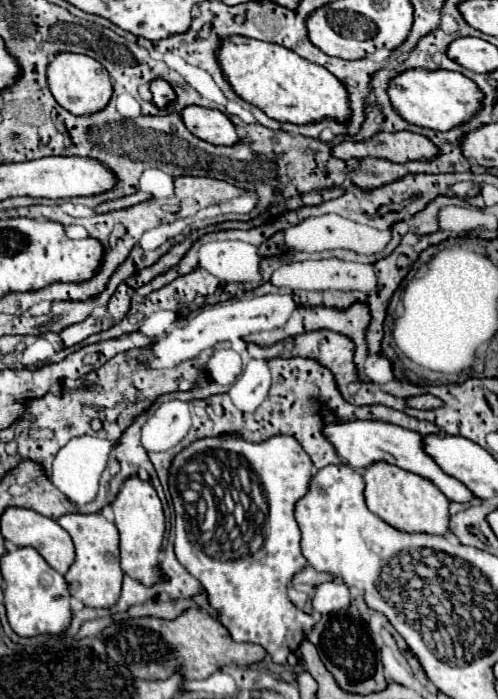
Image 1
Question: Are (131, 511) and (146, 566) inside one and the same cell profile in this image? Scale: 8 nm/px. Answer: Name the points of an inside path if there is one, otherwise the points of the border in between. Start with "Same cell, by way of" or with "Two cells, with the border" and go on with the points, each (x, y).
Same cell, by way of (141, 539)

